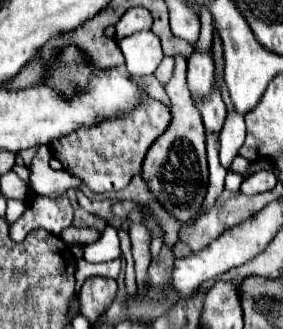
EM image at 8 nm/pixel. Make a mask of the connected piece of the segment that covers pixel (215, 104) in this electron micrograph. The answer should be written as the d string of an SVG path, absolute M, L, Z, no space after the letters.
M215 83L215 91L209 95L209 99L201 101L199 107L201 111L201 117L203 117L203 123L205 123L205 129L213 129L213 131L221 131L223 129L223 123L225 123L225 105L221 101L221 93L219 93L219 87Z

